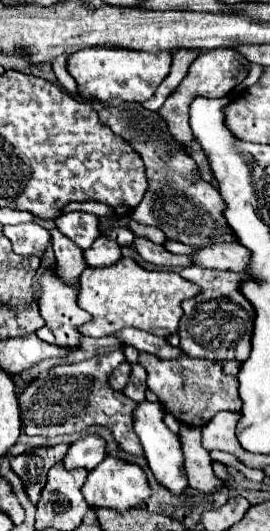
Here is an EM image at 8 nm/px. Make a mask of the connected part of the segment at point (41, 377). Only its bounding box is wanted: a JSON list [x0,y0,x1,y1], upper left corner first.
[19,351,143,455]

